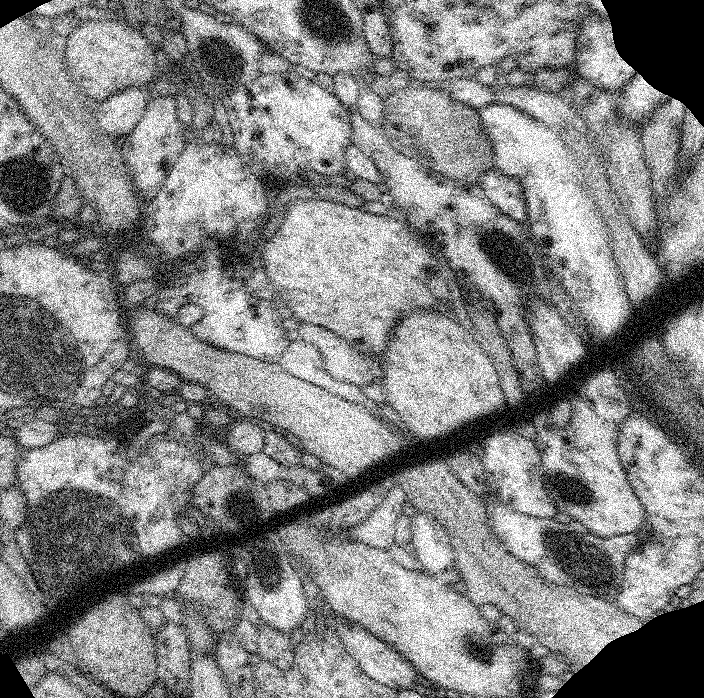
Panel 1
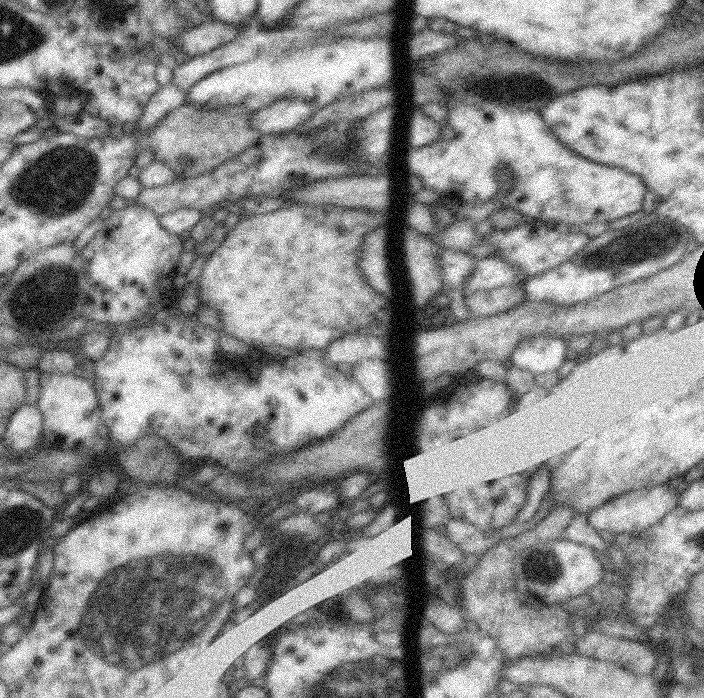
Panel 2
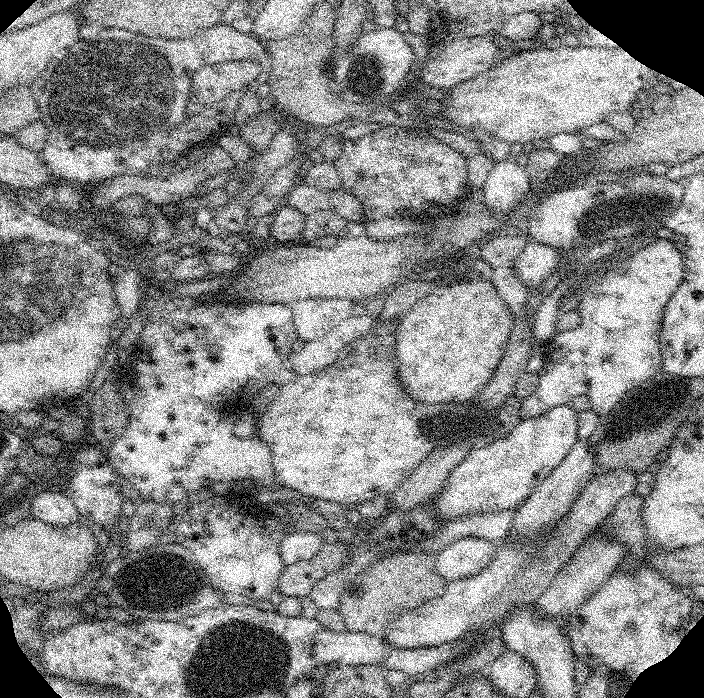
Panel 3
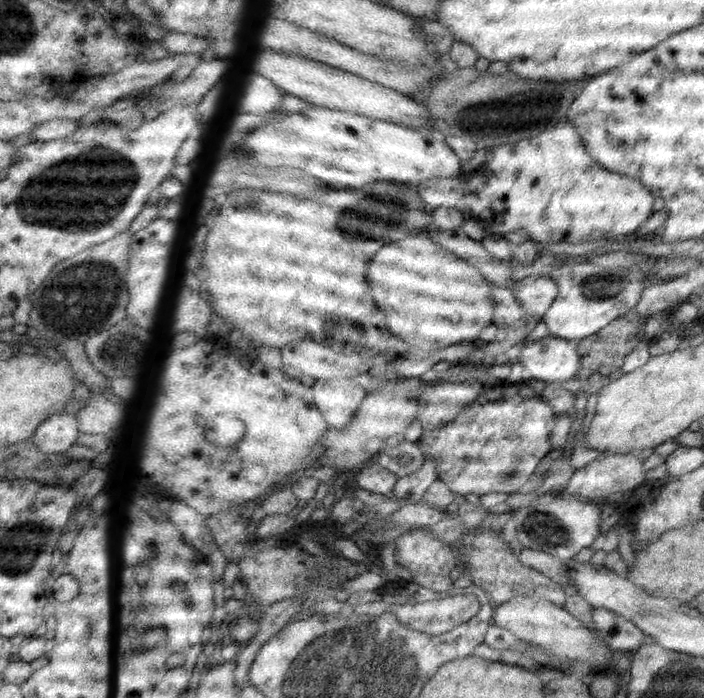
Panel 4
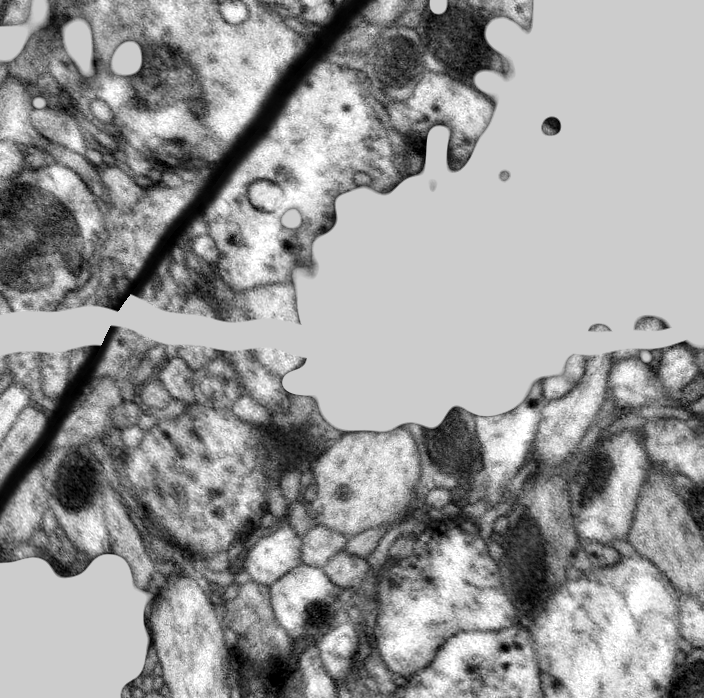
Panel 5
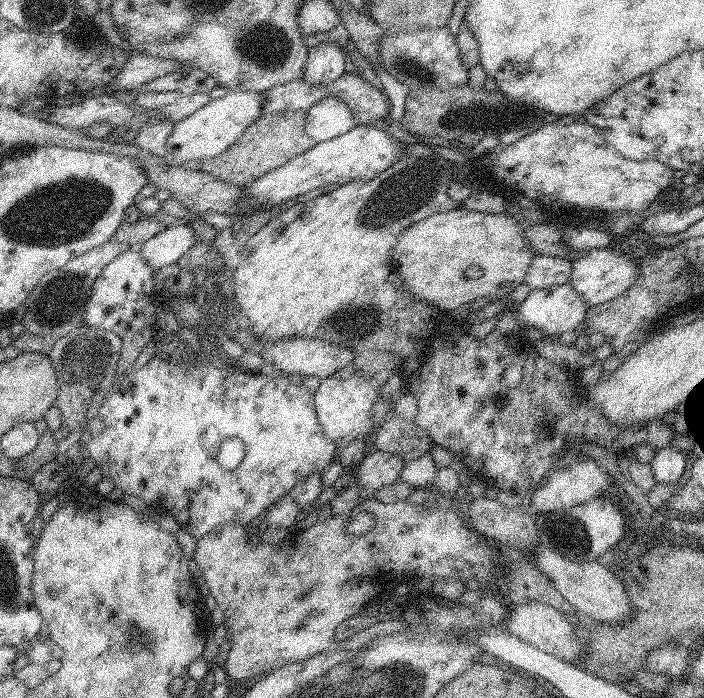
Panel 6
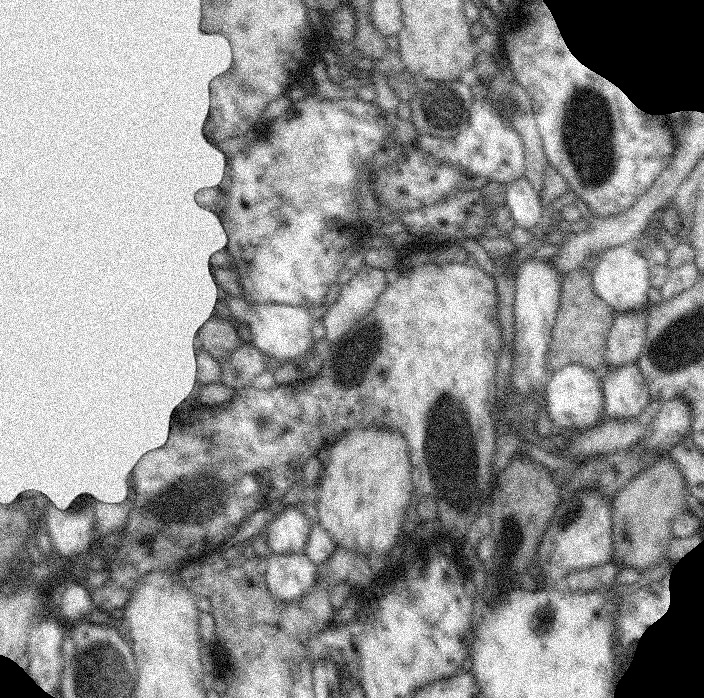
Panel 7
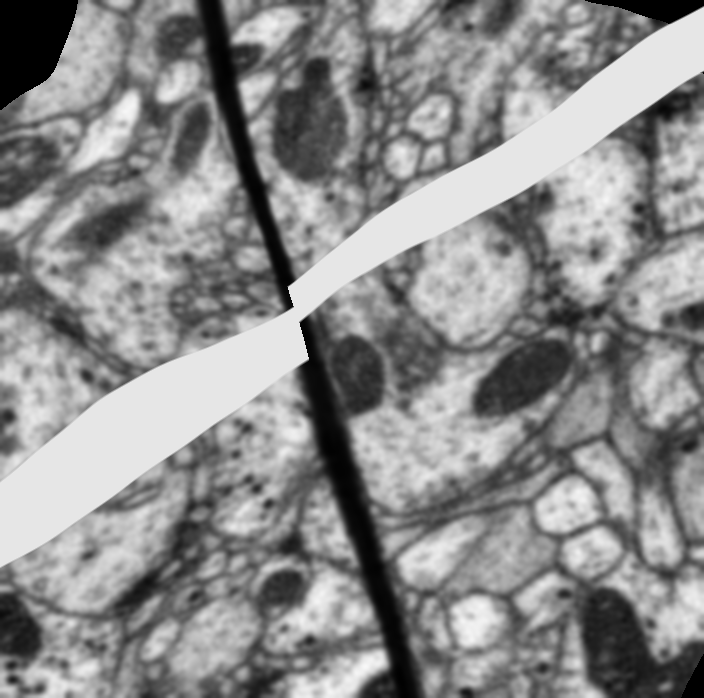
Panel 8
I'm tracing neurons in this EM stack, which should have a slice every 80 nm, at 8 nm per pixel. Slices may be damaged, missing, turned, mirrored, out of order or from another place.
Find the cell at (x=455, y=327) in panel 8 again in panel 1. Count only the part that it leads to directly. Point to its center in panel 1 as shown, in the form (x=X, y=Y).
(x=447, y=391)

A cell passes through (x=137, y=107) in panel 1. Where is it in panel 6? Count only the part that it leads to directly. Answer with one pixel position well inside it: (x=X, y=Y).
(x=18, y=441)

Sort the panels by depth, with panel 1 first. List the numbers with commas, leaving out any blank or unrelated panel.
1, 2, 3, 4, 5, 6, 7, 8

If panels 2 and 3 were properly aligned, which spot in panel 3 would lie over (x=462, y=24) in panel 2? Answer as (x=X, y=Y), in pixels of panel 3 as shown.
(x=661, y=472)

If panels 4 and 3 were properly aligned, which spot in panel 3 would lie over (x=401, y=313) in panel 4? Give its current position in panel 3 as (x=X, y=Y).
(x=425, y=339)

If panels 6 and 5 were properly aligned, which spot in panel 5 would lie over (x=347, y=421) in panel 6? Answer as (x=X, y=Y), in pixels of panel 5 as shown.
(x=255, y=311)

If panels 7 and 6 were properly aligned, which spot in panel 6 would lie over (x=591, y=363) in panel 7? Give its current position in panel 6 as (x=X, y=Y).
(x=305, y=115)

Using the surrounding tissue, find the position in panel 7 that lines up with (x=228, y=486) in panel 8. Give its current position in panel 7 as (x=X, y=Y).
(x=297, y=126)

